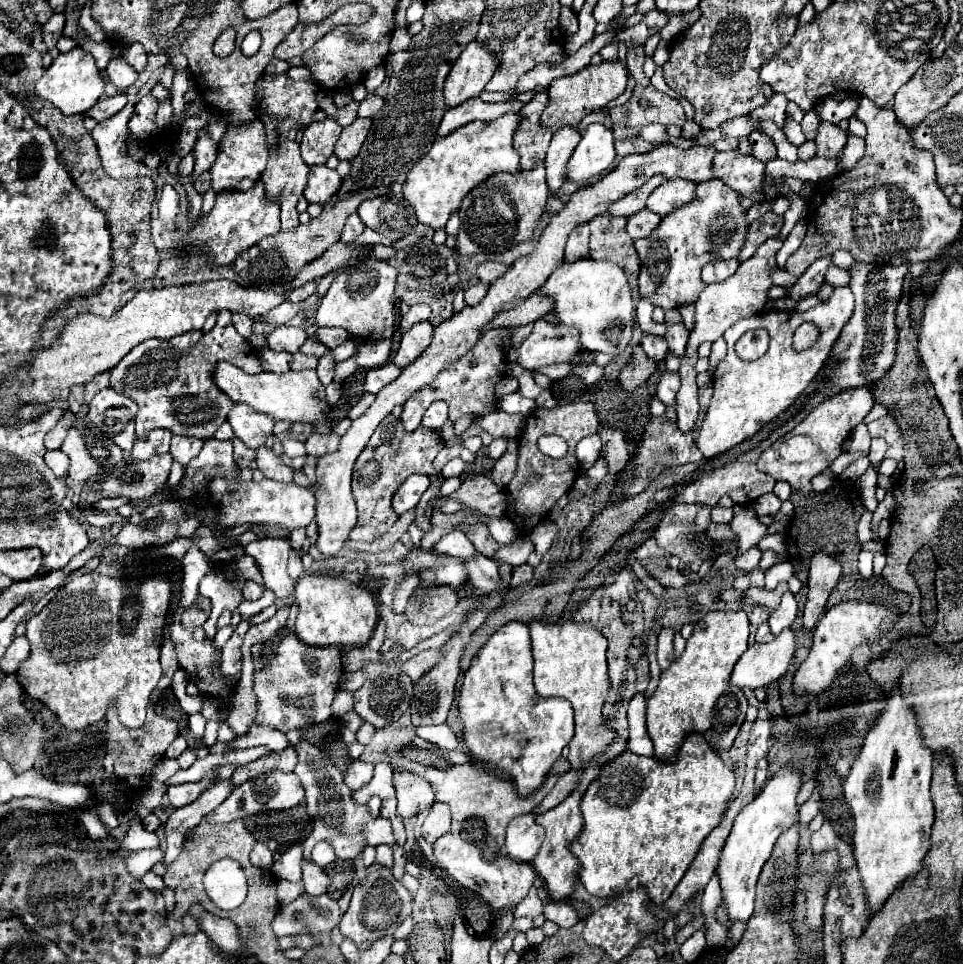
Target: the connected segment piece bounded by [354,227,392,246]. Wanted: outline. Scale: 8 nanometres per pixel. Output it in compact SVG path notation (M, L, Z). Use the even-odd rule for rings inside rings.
M366 228L364 232L359 236L359 239L354 242L356 245L374 245L374 244L382 244L385 246L391 246L392 240L387 238L382 234L378 234L378 232Z

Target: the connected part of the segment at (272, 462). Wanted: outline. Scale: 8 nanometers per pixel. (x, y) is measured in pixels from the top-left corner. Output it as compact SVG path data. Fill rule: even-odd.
M266 446L256 450L256 468L270 480L276 482L294 482L294 468L286 466L278 456L274 456L274 452Z

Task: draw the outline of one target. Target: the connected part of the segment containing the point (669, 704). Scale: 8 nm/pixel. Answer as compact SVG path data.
M708 612L696 622L686 650L668 670L662 672L654 694L648 698L648 732L654 742L654 758L674 762L684 738L690 732L724 732L746 718L746 696L742 688L730 684L730 674L738 658L748 650L746 612Z

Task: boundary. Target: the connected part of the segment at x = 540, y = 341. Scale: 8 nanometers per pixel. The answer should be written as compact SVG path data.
M546 320L534 322L532 334L518 350L518 364L528 370L538 370L548 364L572 362L582 350L578 330L566 324L550 324Z

